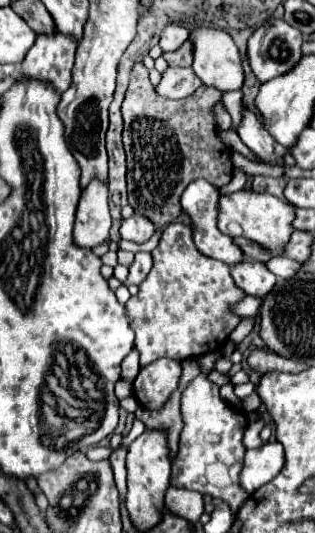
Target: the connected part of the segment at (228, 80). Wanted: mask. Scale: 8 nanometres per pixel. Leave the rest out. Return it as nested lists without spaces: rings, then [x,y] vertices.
[[[195,29],[189,37],[195,45],[193,71],[205,85],[221,93],[239,91],[245,83],[241,55],[231,35],[219,29]]]

